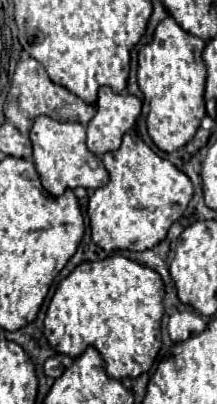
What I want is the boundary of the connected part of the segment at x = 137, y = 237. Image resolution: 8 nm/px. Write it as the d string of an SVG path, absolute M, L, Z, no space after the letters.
M126 133L118 151L106 153L102 163L110 175L108 185L89 197L88 217L92 241L110 251L146 251L160 243L170 225L178 221L192 199L194 185L168 159L158 157L136 133Z

